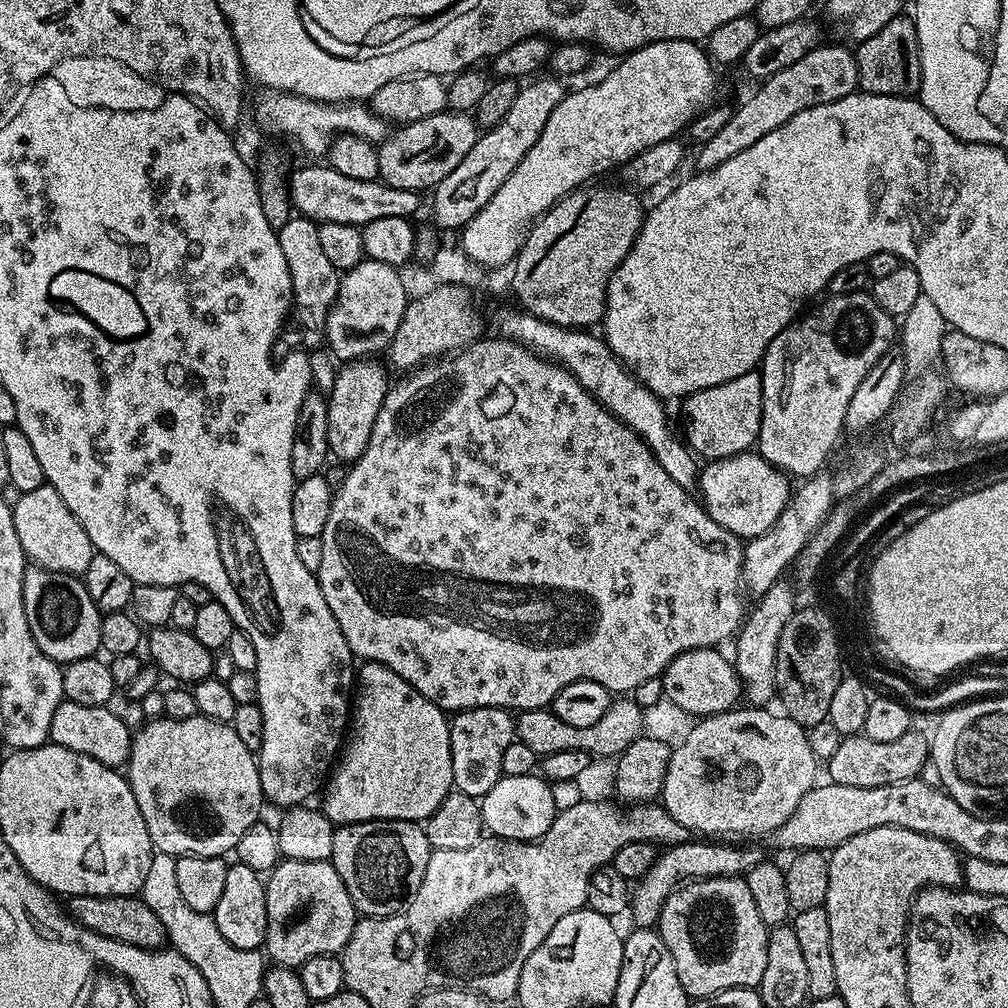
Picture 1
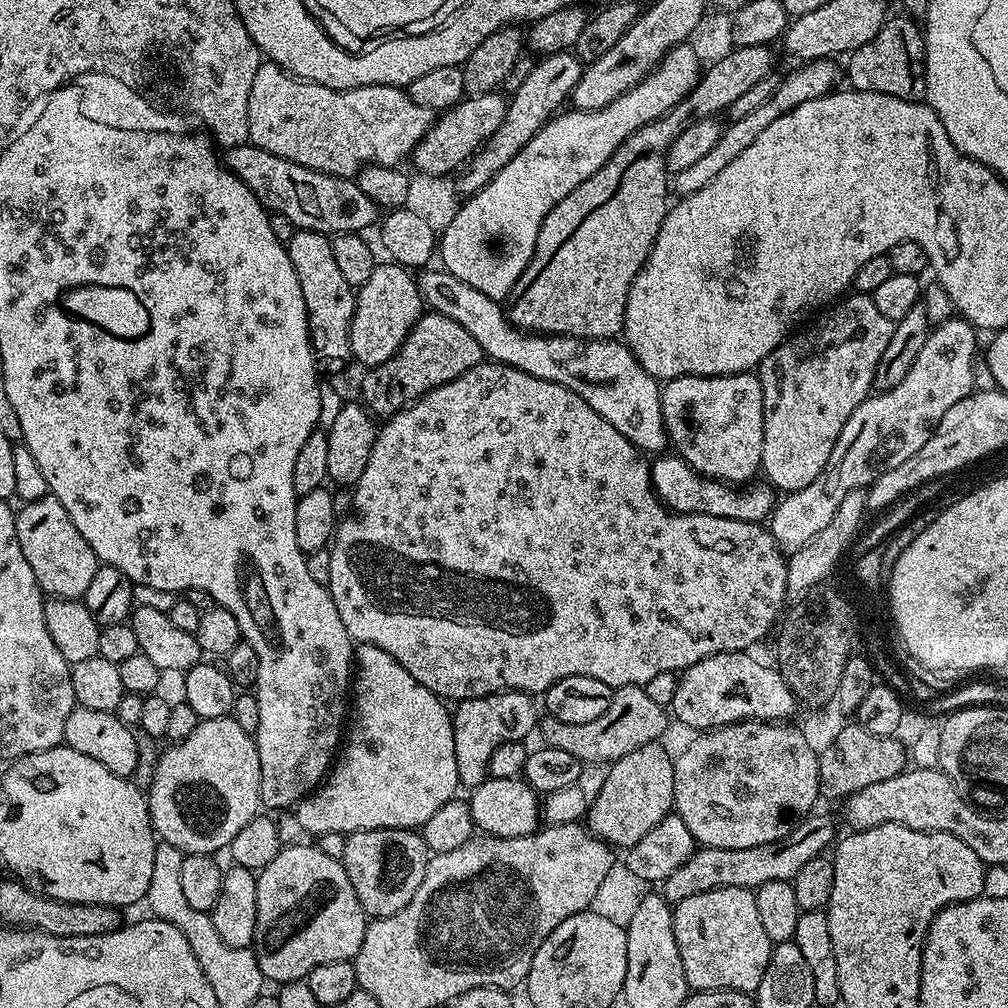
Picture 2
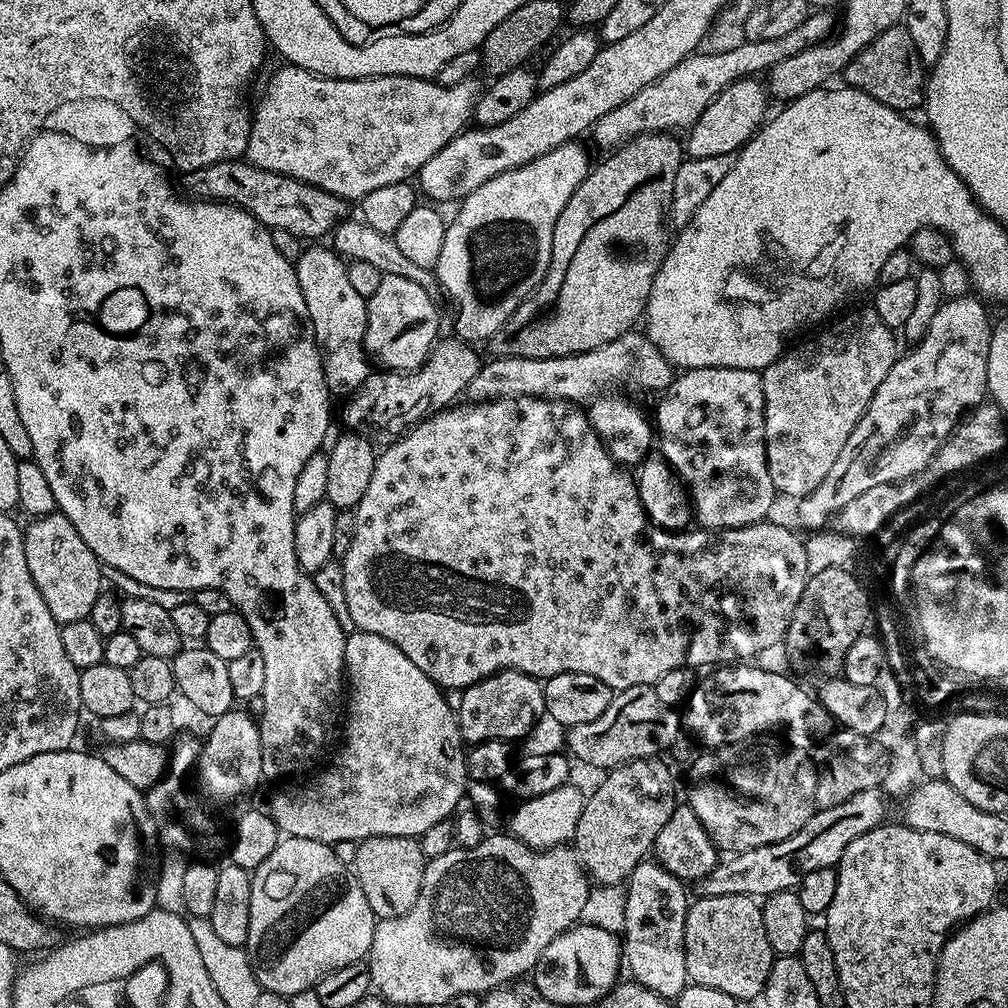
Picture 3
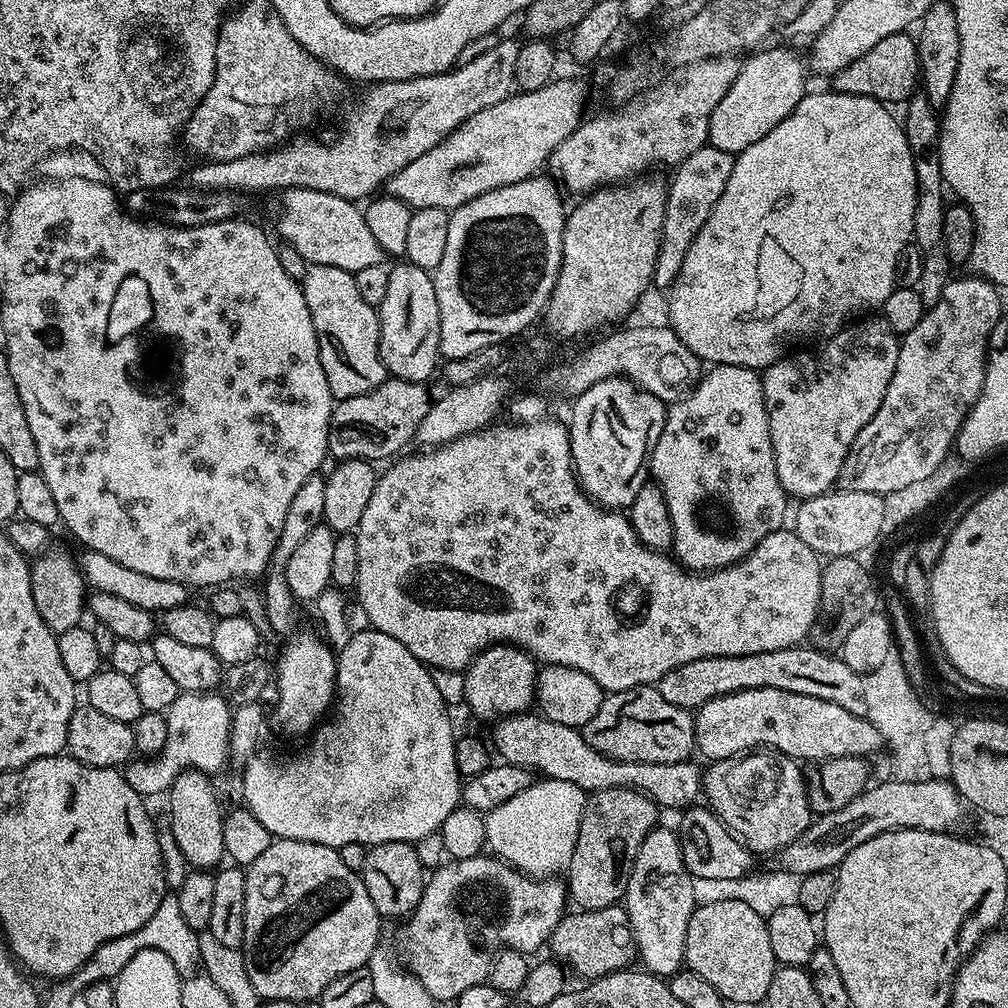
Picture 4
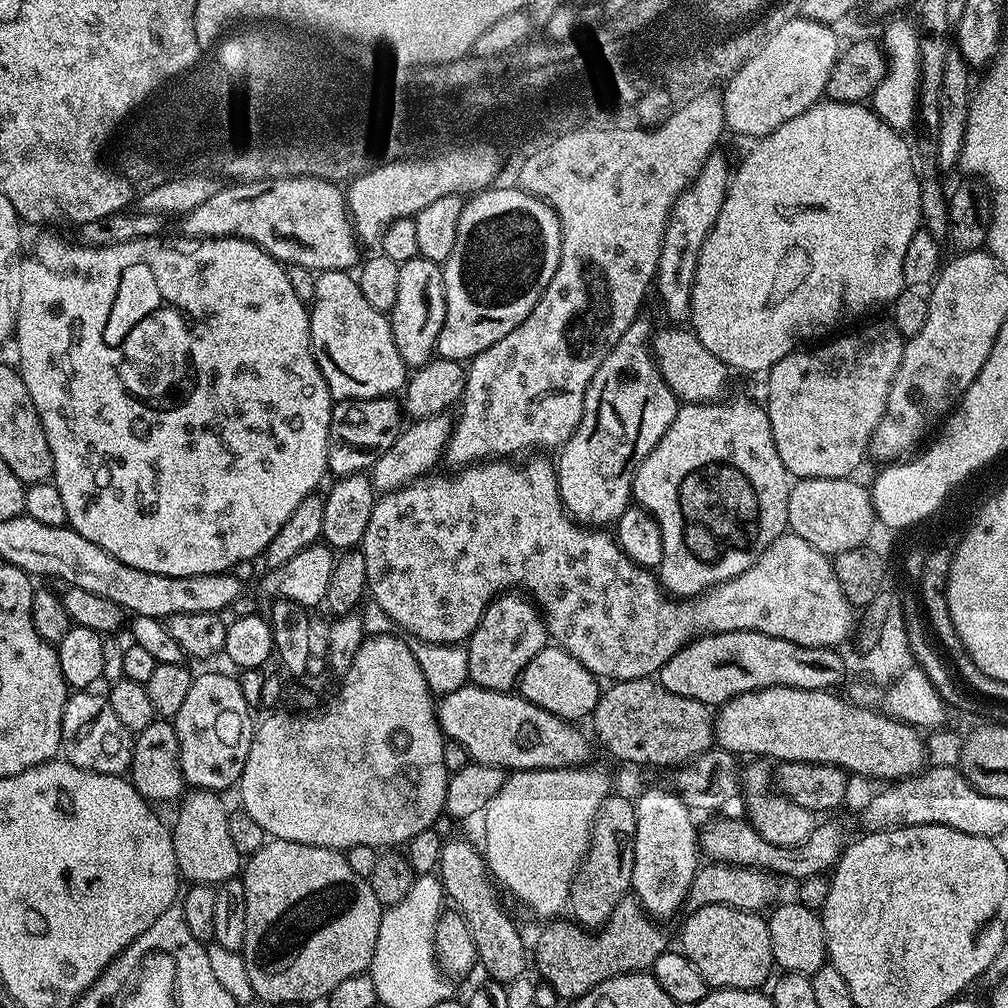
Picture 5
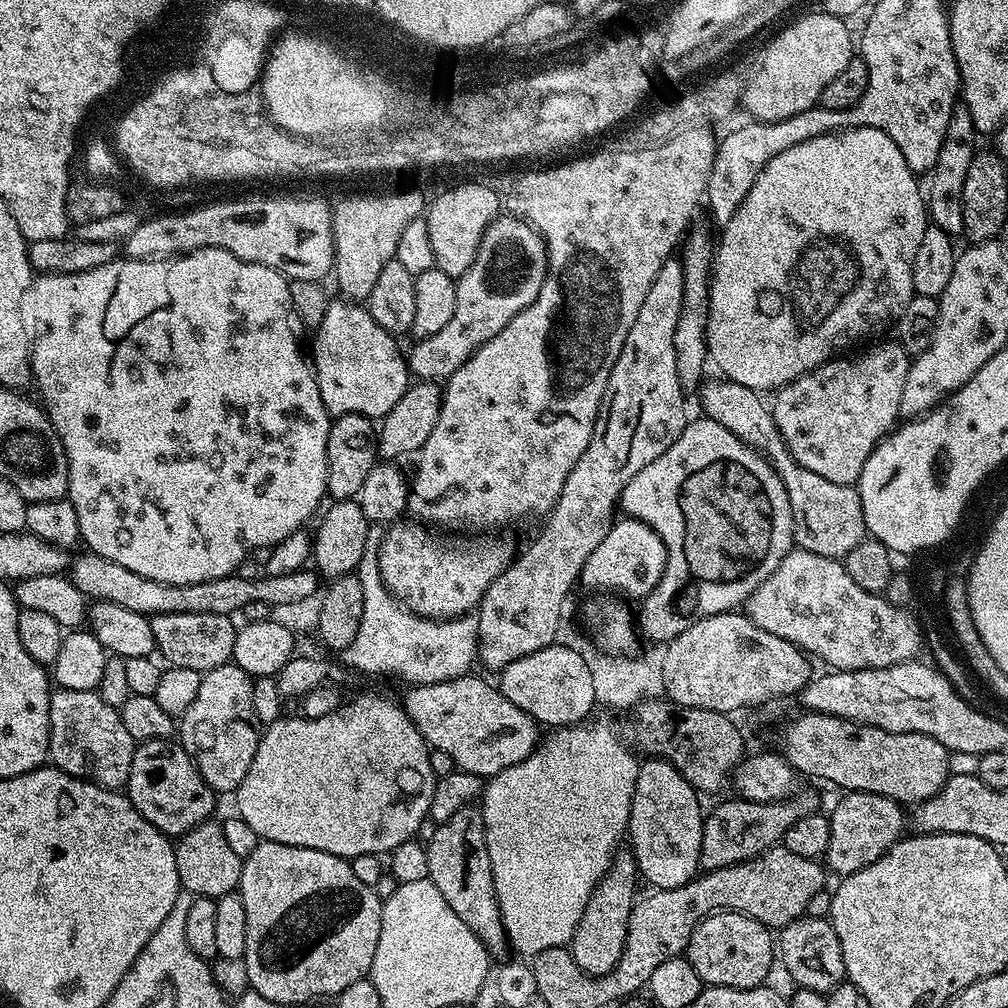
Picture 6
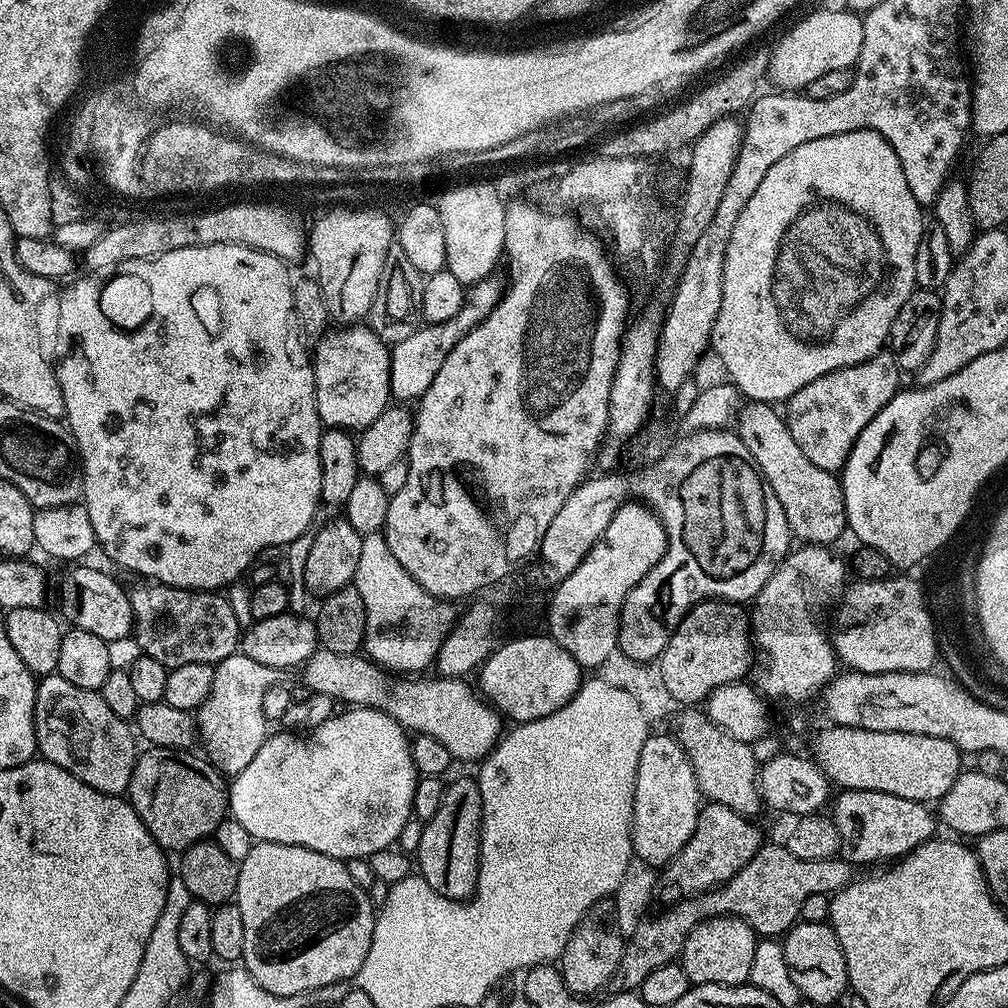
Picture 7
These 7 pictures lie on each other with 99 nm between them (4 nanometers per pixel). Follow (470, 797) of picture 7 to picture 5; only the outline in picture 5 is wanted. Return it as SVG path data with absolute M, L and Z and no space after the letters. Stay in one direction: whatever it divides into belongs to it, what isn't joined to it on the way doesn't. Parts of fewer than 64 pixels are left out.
M445 839L440 855L439 876L439 887L443 895L466 922L472 940L476 943L479 967L484 967L495 983L510 985L511 980L518 979L530 968L530 944L524 941L523 934L516 929L507 910L500 905L501 893L494 883L492 873L488 871L485 853L481 849L479 852L468 840Z

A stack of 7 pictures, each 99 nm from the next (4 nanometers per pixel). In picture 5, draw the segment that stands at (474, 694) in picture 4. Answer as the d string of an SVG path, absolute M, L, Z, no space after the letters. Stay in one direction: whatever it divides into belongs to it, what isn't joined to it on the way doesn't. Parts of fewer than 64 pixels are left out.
M501 594L484 611L480 624L466 641L469 656L468 679L473 685L484 687L486 690L511 693L519 685L520 676L526 666L530 666L534 658L538 658L540 651L549 647L549 644L548 625L545 624L539 607L527 595Z

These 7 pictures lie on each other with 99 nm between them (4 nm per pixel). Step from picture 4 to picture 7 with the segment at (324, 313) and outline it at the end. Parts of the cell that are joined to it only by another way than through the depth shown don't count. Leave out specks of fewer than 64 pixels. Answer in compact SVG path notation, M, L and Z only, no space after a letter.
M364 326L325 331L314 348L316 405L321 425L328 428L363 430L390 407L392 353L379 331L360 327Z

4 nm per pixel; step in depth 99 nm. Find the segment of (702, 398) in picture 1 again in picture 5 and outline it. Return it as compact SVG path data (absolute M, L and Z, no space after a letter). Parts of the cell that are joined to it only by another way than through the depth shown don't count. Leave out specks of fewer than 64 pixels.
M732 400L729 404L724 404L725 402L713 402L710 404L684 404L683 407L679 409L674 418L674 422L666 430L666 434L660 439L659 444L657 444L656 449L647 456L642 463L640 463L640 468L636 471L636 477L632 483L632 499L643 511L650 513L650 515L655 518L660 527L660 533L662 534L662 546L664 547L664 560L666 565L668 564L668 581L665 579L662 584L663 591L665 593L671 594L676 598L696 598L701 594L708 592L709 590L718 587L719 584L724 584L727 580L732 580L736 576L740 576L744 572L750 570L750 566L754 566L758 562L758 558L762 558L764 551L769 548L778 539L779 536L783 536L786 529L788 528L788 499L792 493L792 484L790 483L790 477L786 466L782 466L782 458L778 458L778 450L774 446L774 434L772 433L772 427L770 426L770 418L768 417L767 411L763 407L760 408L752 400Z

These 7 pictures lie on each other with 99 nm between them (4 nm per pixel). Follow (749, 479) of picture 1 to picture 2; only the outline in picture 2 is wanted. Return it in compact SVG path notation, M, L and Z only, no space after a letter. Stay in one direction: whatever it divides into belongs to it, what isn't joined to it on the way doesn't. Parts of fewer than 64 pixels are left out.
M660 454L651 461L652 488L669 512L678 512L681 516L717 516L734 518L738 522L759 524L767 521L774 507L773 489L764 482L752 482L737 490L731 484L711 480L684 463L679 454Z

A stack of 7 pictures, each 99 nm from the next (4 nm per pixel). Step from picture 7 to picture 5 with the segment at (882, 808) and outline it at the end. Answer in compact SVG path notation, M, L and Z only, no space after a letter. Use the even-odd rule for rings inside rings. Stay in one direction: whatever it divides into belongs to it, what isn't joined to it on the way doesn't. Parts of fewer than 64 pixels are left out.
M720 818L710 828L702 832L702 852L705 857L717 863L730 864L733 867L759 868L777 878L793 876L796 882L811 876L823 876L835 869L836 863L844 855L850 837L844 833L844 828L838 821L828 818L817 823L814 834L802 846L783 848L766 842L755 827L742 818ZM732 819L732 820L728 820ZM740 819L740 820L736 820Z

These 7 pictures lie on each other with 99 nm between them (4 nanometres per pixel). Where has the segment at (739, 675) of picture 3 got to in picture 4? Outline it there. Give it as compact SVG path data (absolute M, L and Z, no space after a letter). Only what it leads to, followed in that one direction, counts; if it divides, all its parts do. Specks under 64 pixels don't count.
M747 688L741 692L731 692L708 700L701 708L695 709L694 719L696 721L696 752L704 755L705 761L708 762L729 760L732 756L763 748L785 752L797 762L805 762L804 760L823 762L843 756L868 758L871 757L871 752L885 747L882 734L874 728L866 715L855 716L850 714L850 710L842 710L842 706L834 706L834 702L826 702L822 698L773 688Z

